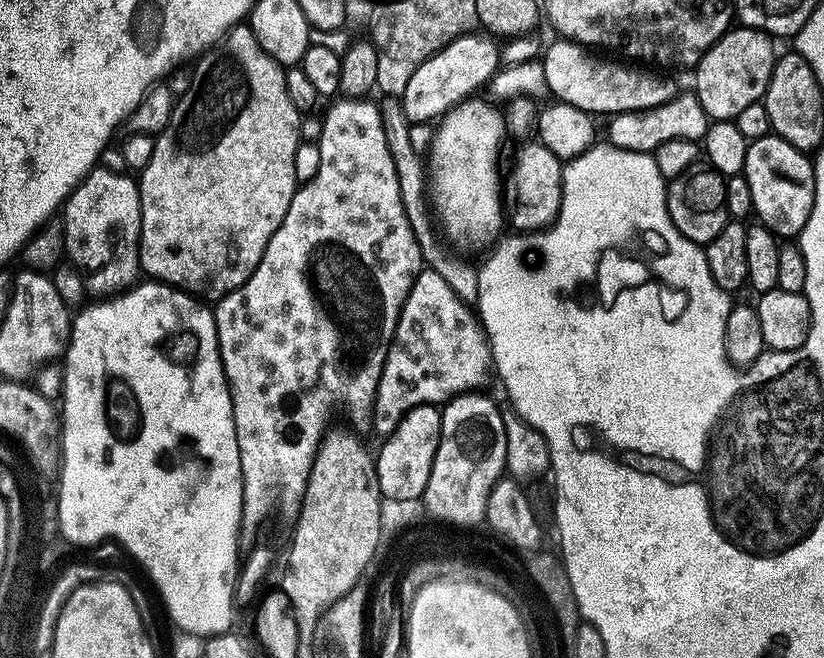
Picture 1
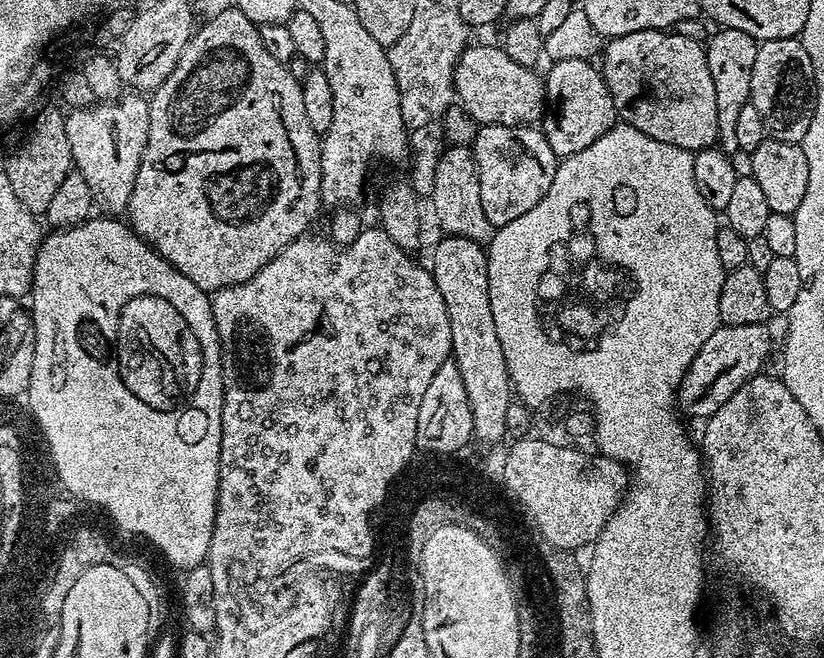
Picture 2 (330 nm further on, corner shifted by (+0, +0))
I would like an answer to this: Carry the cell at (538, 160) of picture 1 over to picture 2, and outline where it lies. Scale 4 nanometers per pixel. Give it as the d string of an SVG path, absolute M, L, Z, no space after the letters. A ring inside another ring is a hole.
M485 124L477 127L476 138L470 145L477 162L478 181L481 182L482 207L495 229L514 222L514 218L522 218L550 190L550 182L554 182L554 174L558 158L554 150L546 142L543 131L536 126L502 126L501 124Z

